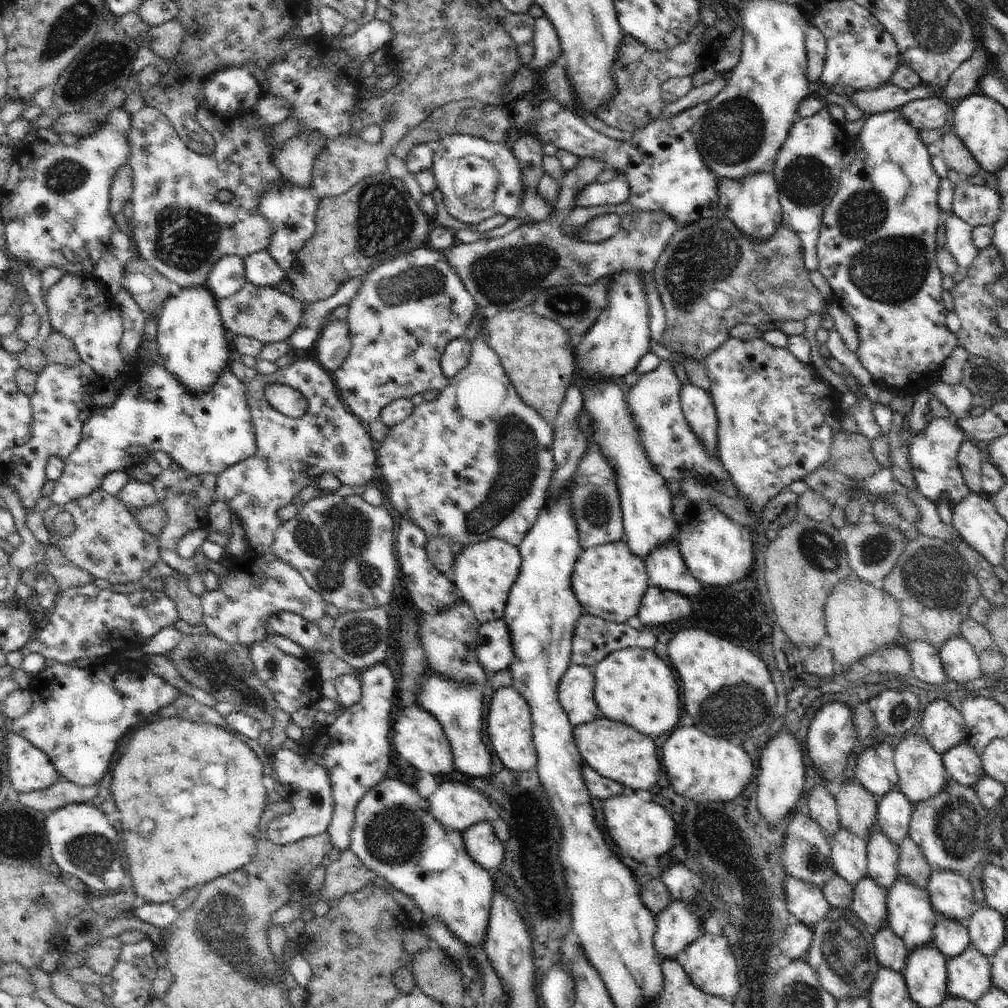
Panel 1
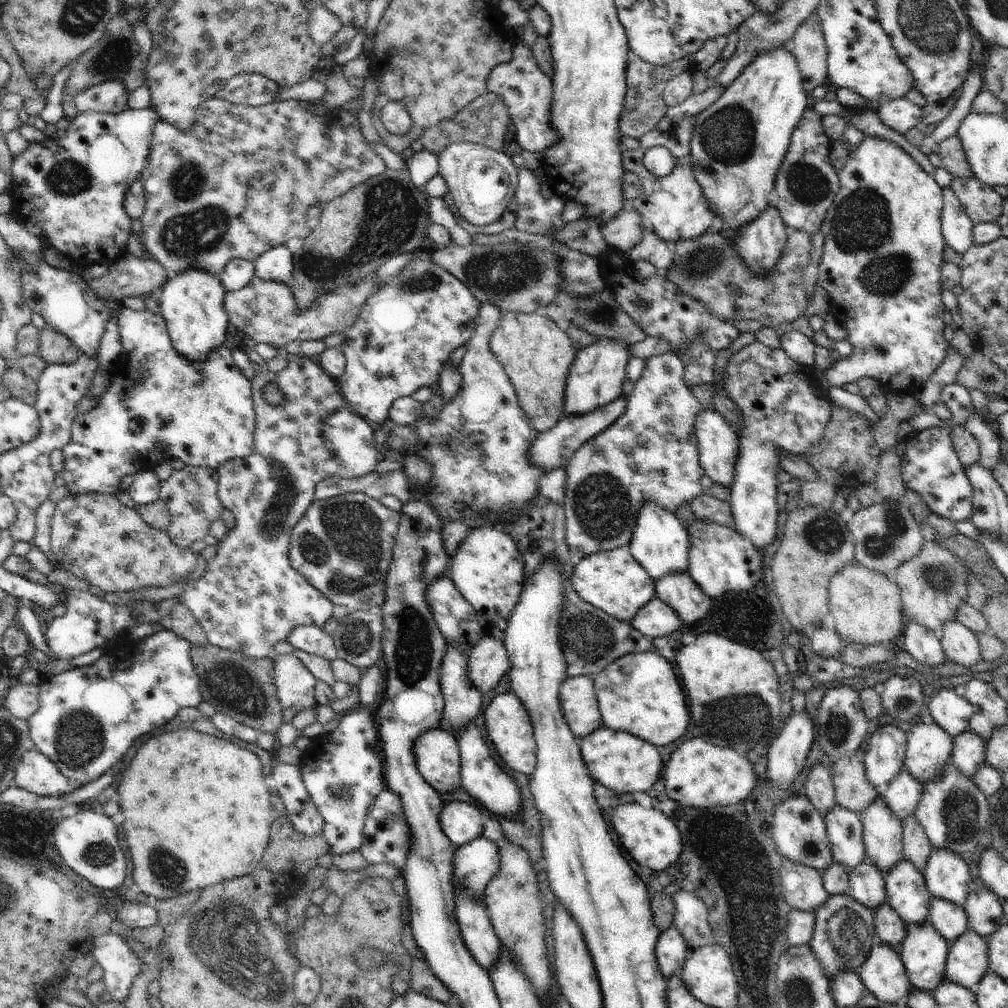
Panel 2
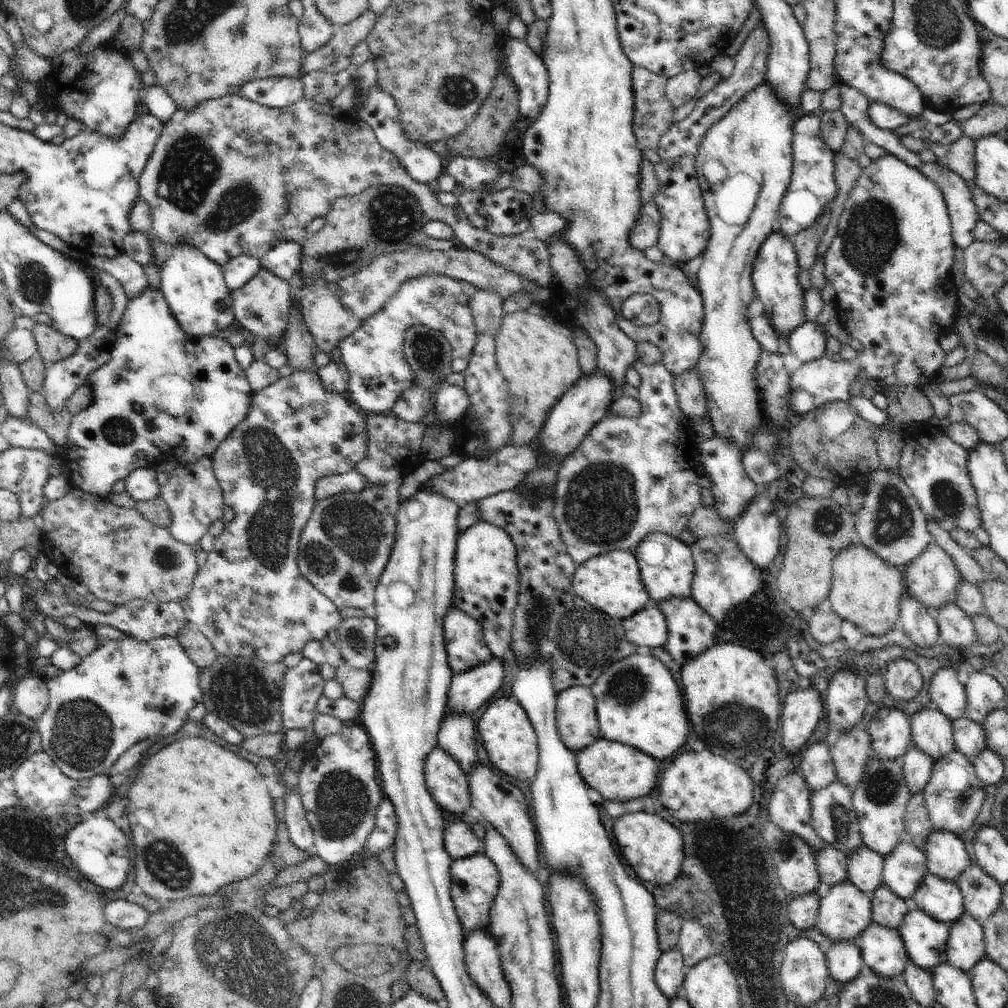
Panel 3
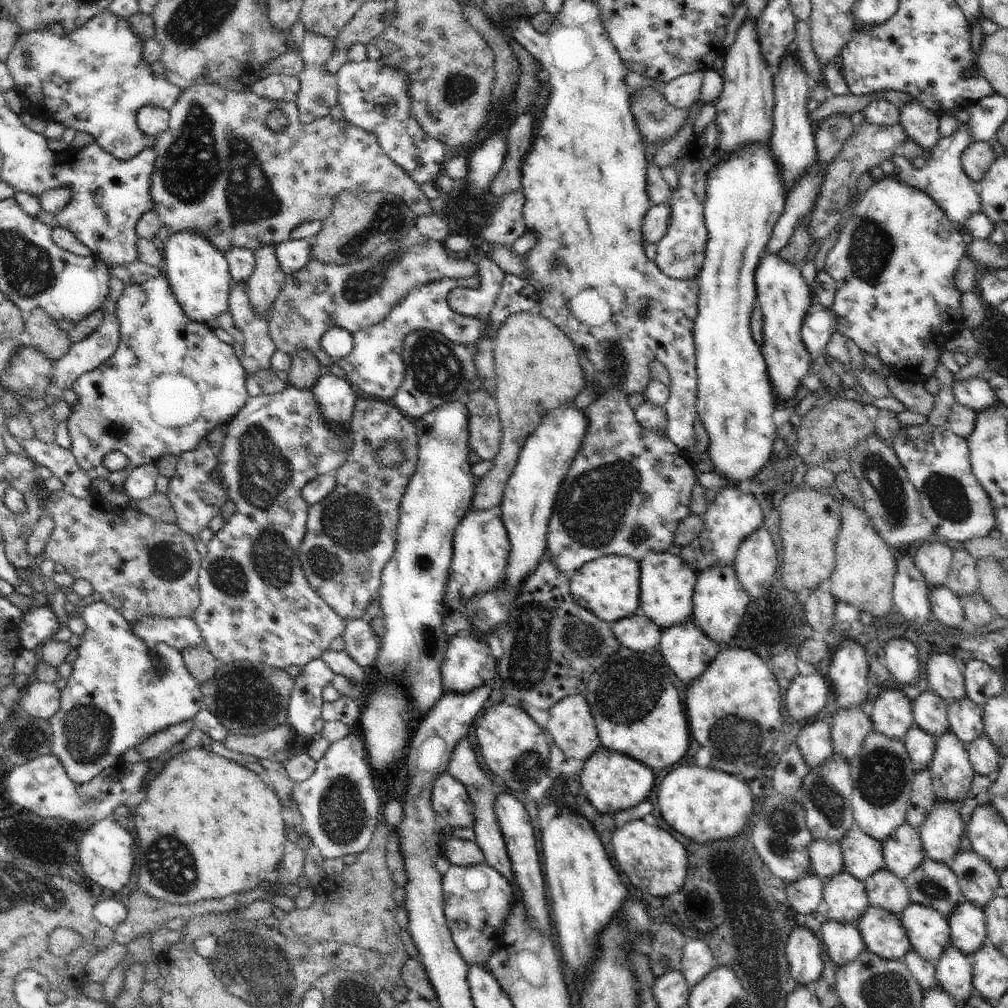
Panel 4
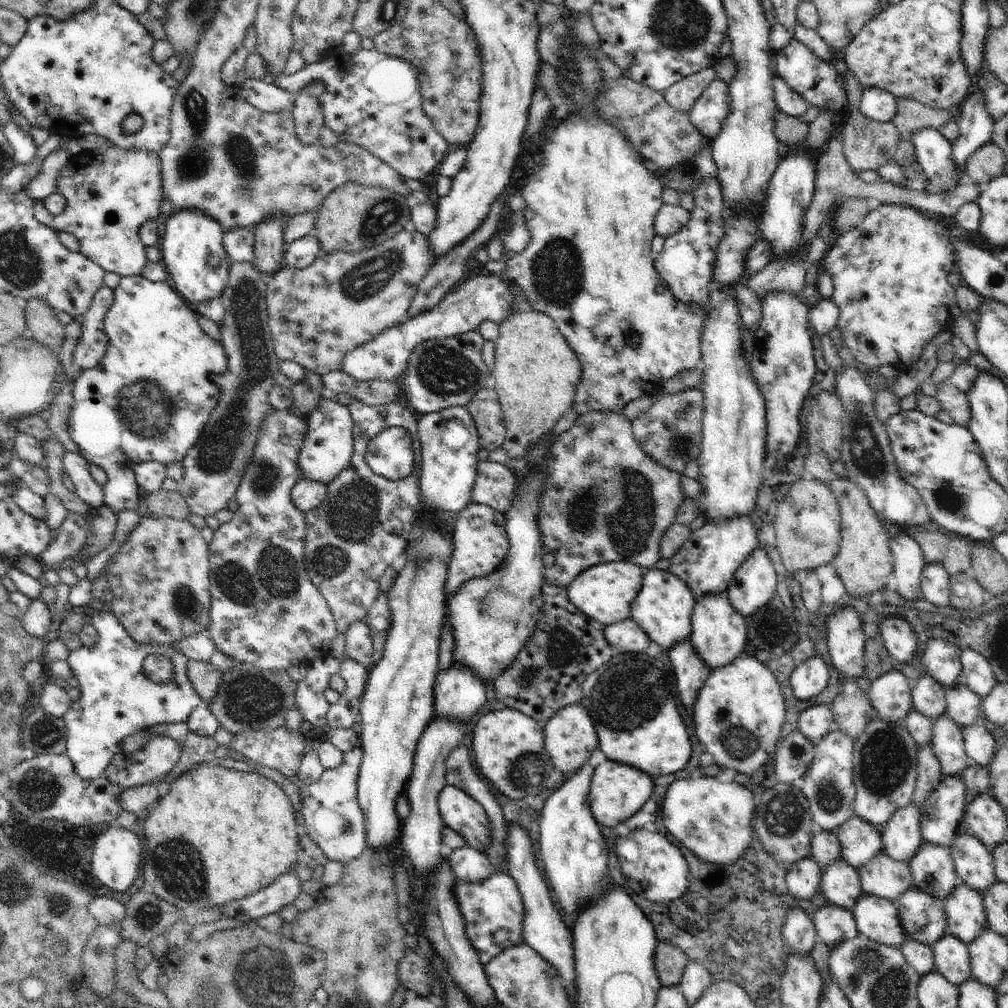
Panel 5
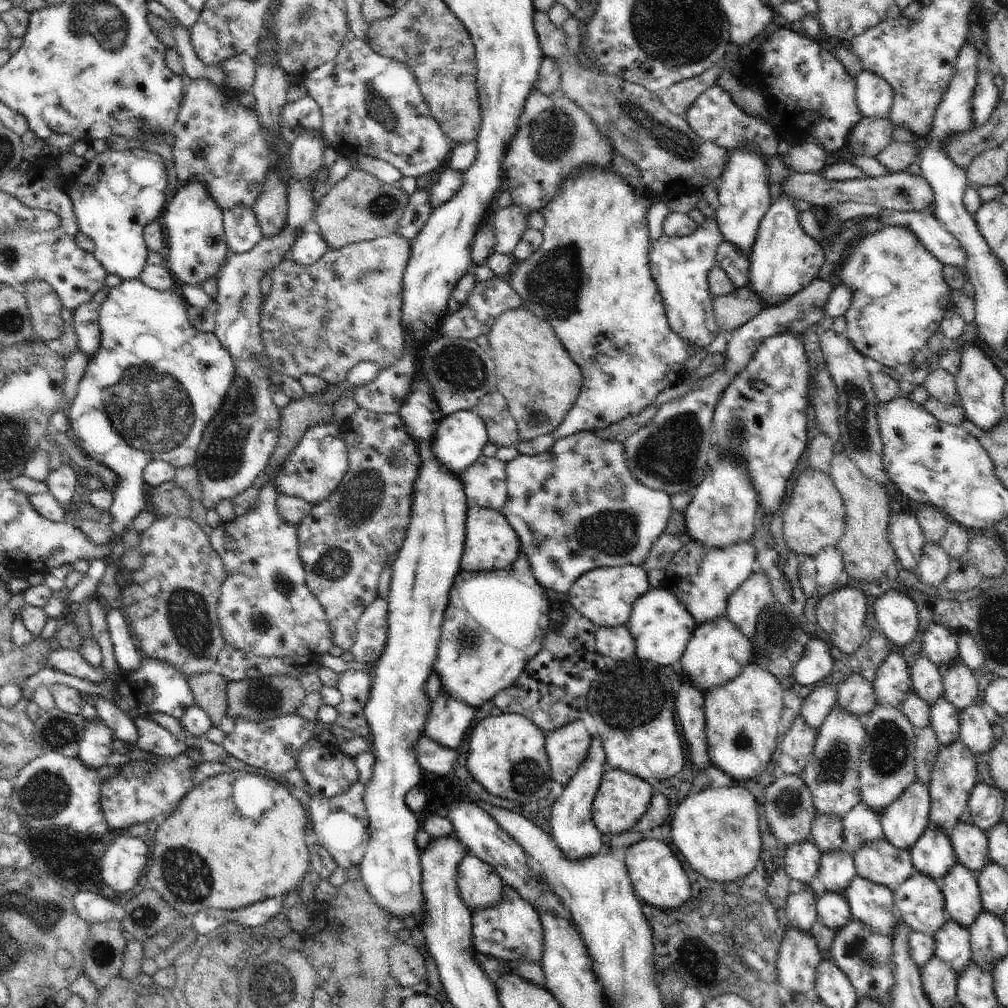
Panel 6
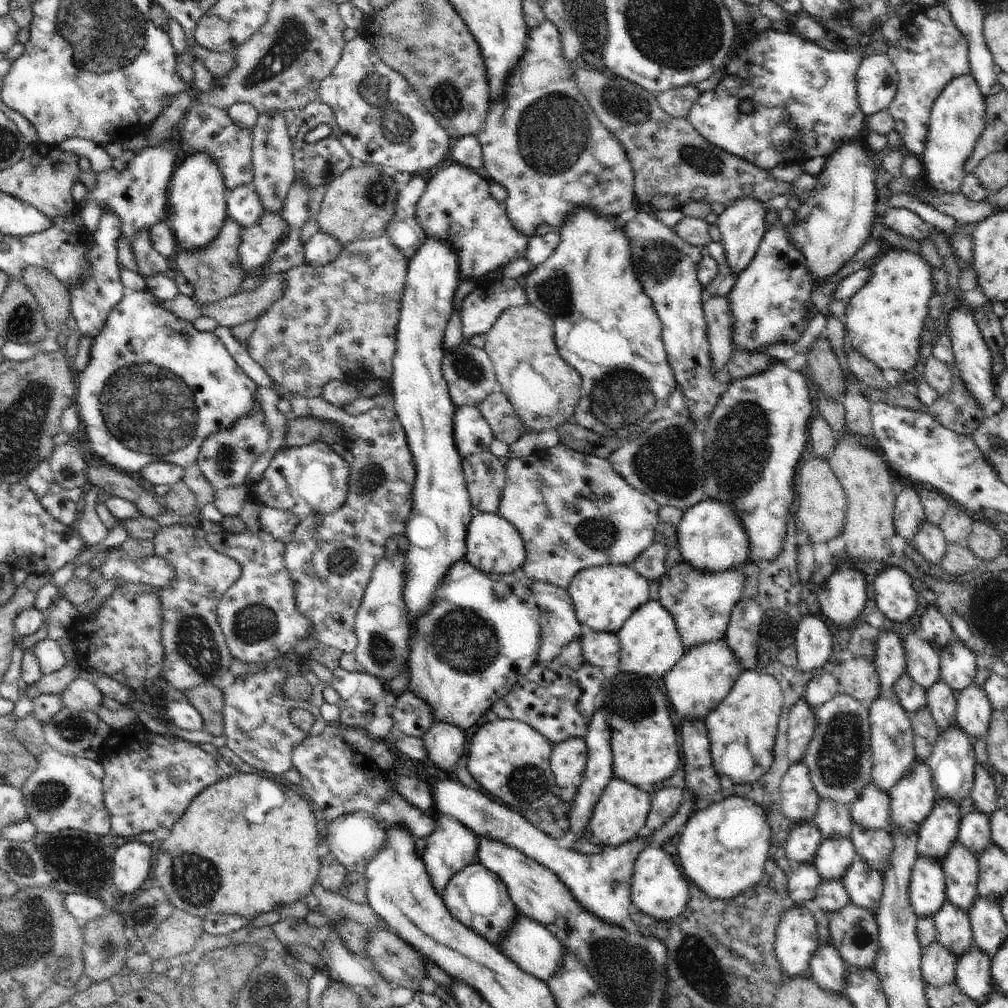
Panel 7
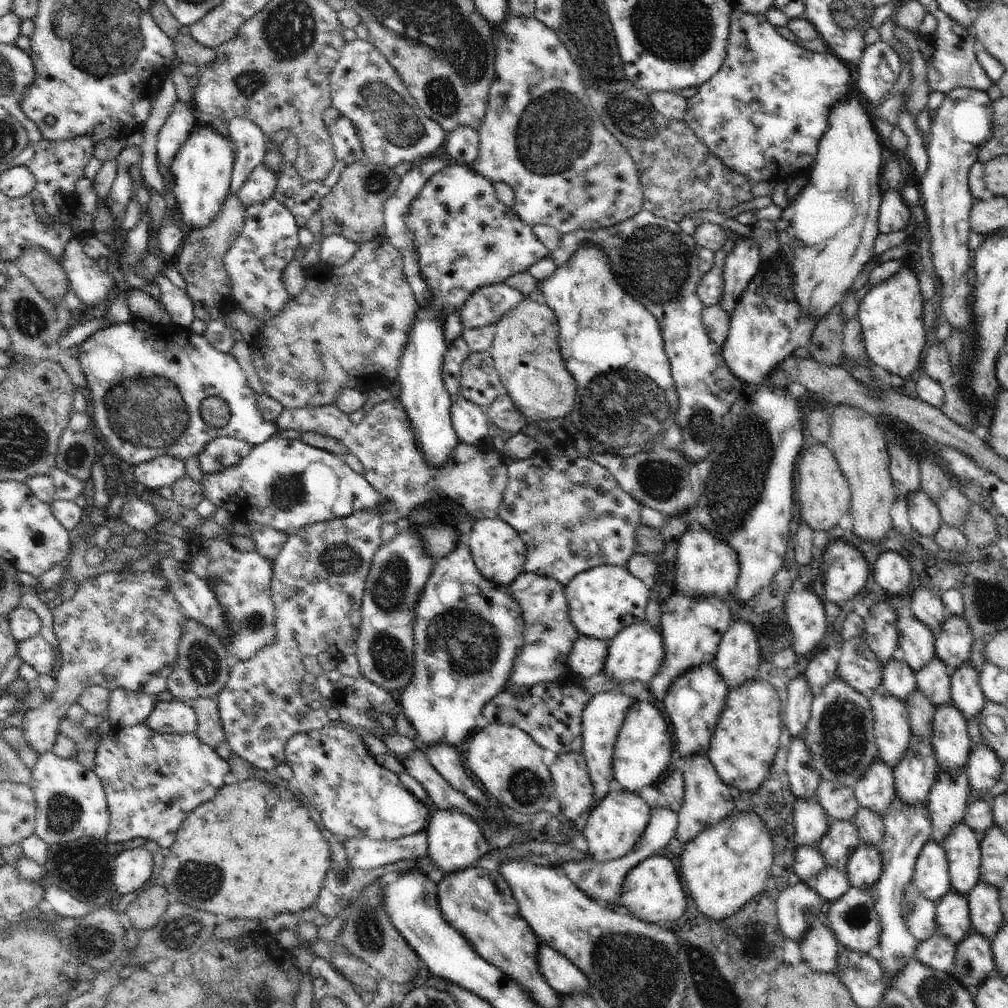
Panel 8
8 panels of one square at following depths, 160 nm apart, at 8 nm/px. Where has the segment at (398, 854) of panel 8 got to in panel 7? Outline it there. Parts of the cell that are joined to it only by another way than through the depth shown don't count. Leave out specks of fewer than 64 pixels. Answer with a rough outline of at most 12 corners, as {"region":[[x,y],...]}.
{"region":[[366,810],[328,821],[326,845],[363,875],[386,831]]}

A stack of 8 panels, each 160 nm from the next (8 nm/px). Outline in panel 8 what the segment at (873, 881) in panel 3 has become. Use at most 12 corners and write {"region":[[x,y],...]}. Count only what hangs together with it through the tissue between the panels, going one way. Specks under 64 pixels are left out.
{"region":[[876,758],[853,788],[862,808],[884,816],[896,797],[893,768]]}

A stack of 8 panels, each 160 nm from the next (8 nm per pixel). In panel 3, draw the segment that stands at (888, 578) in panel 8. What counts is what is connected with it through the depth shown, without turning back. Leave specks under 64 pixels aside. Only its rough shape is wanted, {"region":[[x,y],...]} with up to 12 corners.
{"region":[[913,661],[888,662],[885,689],[894,700],[916,698],[924,682]]}

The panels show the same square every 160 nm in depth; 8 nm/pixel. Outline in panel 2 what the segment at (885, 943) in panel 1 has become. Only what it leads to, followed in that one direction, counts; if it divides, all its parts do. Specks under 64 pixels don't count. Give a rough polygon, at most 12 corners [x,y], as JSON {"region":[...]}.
{"region":[[888,904],[874,912],[882,943],[900,948],[906,923]]}

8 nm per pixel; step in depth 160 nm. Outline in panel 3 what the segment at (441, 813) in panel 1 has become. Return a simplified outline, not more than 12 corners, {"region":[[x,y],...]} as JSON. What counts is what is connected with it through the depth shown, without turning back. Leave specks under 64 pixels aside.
{"region":[[464,822],[443,832],[444,848],[454,859],[482,852],[483,842]]}

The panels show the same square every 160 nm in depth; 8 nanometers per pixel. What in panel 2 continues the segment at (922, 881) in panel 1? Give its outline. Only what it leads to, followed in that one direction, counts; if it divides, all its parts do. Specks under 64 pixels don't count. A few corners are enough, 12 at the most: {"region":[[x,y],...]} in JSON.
{"region":[[915,813],[903,820],[903,853],[923,872],[933,849]]}

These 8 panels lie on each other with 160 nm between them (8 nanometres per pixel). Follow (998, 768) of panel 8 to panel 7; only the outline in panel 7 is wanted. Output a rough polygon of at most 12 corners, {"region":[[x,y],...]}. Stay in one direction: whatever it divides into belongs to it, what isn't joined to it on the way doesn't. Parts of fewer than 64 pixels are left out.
{"region":[[979,763],[969,796],[988,816],[998,809],[992,774]]}

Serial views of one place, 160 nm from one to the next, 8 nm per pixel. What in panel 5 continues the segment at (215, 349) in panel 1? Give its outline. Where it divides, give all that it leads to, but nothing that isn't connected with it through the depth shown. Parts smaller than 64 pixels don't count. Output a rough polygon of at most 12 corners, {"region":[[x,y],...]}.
{"region":[[200,210],[166,221],[162,266],[194,307],[222,296],[233,262]]}

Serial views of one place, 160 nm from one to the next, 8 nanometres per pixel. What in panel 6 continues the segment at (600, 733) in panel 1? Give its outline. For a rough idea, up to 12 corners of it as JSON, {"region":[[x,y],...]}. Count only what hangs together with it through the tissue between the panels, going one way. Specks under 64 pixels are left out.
{"region":[[624,770],[604,772],[592,804],[602,835],[629,832],[654,789]]}

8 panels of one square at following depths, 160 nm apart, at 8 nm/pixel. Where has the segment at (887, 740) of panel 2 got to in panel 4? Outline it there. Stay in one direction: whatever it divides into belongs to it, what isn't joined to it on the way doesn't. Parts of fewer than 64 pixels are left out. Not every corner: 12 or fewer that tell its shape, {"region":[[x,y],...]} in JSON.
{"region":[[884,687],[873,702],[873,730],[903,739],[913,701]]}

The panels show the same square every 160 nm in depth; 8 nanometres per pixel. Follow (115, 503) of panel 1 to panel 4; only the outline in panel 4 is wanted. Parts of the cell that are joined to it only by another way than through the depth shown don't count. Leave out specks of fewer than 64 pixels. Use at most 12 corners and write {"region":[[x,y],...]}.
{"region":[[95,493],[41,504],[45,559],[133,627],[200,606],[196,538]]}

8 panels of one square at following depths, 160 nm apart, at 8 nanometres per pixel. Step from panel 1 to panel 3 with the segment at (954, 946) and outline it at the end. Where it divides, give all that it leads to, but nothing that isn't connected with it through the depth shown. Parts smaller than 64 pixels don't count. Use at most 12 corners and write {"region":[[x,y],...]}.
{"region":[[929,870],[910,899],[955,923],[965,912],[957,883]]}

